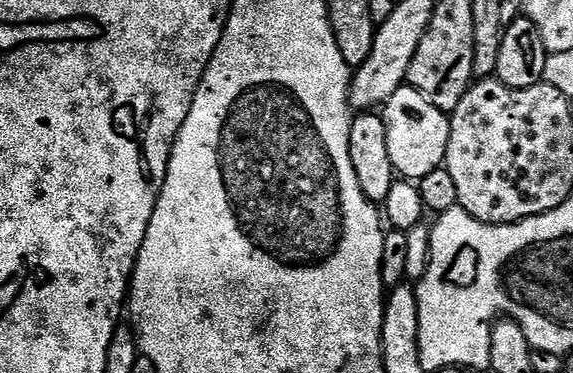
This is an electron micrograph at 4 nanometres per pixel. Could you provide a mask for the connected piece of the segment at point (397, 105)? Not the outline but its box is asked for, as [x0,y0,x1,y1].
[384,84,450,180]

